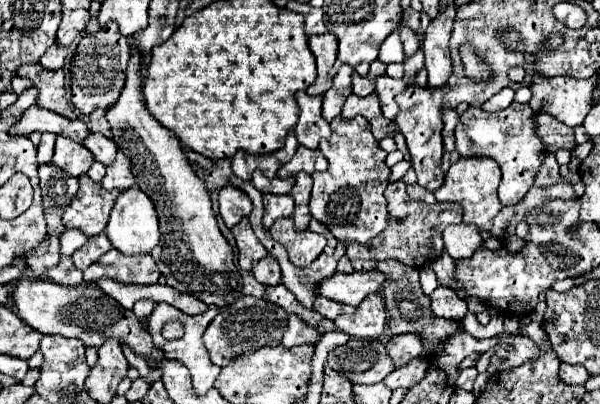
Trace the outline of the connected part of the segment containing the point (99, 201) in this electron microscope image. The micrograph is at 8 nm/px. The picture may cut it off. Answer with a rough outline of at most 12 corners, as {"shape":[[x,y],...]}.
{"shape":[[88,175],[62,219],[88,237],[106,229],[120,191]]}

